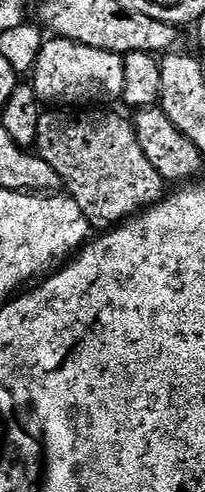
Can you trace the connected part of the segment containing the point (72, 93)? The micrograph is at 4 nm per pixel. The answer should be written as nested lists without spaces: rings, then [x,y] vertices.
[[[55,38],[47,40],[40,51],[32,68],[33,79],[30,79],[30,84],[34,89],[37,98],[40,101],[58,101],[62,103],[68,99],[76,101],[75,104],[82,101],[92,101],[94,105],[112,105],[112,102],[119,102],[124,95],[125,85],[128,76],[125,73],[123,56],[114,54],[112,51],[104,51],[94,49],[90,46],[82,46],[78,43],[70,42],[66,39]]]

